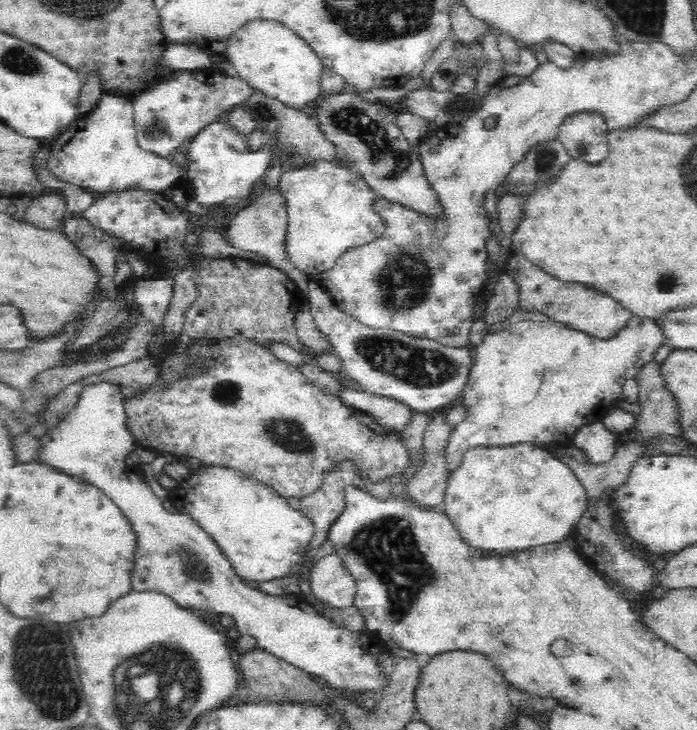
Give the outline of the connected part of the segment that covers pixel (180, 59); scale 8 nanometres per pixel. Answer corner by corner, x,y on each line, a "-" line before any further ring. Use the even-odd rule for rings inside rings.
166,44
166,50
160,58
160,67
174,72
180,70
208,69
211,64
209,53
197,44

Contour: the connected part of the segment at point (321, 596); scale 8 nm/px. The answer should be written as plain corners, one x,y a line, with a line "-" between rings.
335,552
318,556
310,570
309,580
314,596
325,605
346,608
354,604
355,578

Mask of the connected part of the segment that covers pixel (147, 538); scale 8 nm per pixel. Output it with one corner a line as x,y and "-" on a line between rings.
110,383
88,384
82,389
79,401
72,412
69,412
57,425
52,426
46,437
40,438
41,447
37,460
100,488
124,513
137,538
135,565
131,574
132,590
136,592
156,590
188,610
204,608
220,615
226,613
234,618
241,635
250,635
257,641
259,649
270,652
273,656
308,672
320,682
357,699
365,690
378,694
388,679
384,677
378,663
378,658
382,655
380,652
370,652
372,648
370,638
364,638
359,632
338,626
330,617
314,609
305,598
296,598
299,596
296,593
284,592
272,596
268,592
244,584
246,581
234,572
233,566
224,556
217,542
196,520
189,514
172,513
164,509
161,499
154,495
140,474
140,466
134,464
128,457
137,449
138,444
126,425
128,415
125,413
124,402
125,397
119,386

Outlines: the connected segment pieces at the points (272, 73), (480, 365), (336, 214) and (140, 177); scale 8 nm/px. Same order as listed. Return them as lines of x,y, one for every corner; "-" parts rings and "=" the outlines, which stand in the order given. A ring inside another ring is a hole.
260,19
247,22
229,36
222,50
238,76
268,98
300,109
306,105
313,106
321,96
322,61
305,40
280,22
=
633,315
628,321
628,324
621,328
616,336
608,339
592,338
585,332
578,331
567,327
565,324
556,321
532,321
522,320
519,322
511,321
508,326
504,326
499,332
492,334
488,333
484,340
473,348
474,364
472,365
468,382
465,384
464,390
461,393
461,404
465,406
466,416
464,420
457,424
452,429
452,436
448,440
447,447
445,448
445,455
447,460
447,474
452,474
458,466
460,466
464,453
469,448
476,448
478,446
512,446
512,444
518,443
532,443
538,447
542,447
543,444
550,444
551,442
567,443
575,436
575,432
582,426
590,423
593,419
598,418
598,408
602,407
602,404
611,402
616,403
620,396
622,396
622,386
629,378
635,378
637,370
642,368
643,364
648,361
652,361
654,353
657,348
663,344
663,334
661,326
657,323
656,319
=
318,160
313,166
283,173
278,190
284,196
287,208
288,230
285,237
287,258
297,270
305,272
312,283
320,282
319,274
331,269
347,250
384,236
386,230
384,220
373,209
377,196
346,160
335,162
=
102,94
91,111
78,116
63,133
47,144
50,147
49,174
99,196
124,190
162,192
181,185
184,180
183,168
173,164
172,158
140,148
129,97

